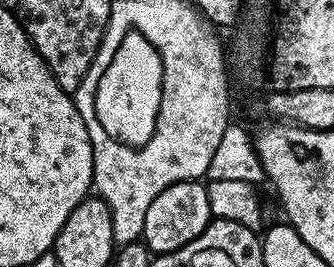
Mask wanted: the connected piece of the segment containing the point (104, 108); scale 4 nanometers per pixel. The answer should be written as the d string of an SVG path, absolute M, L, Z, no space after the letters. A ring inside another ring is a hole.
M140 30L126 32L120 46L112 54L110 62L96 78L92 92L94 120L98 122L102 136L108 142L140 142L138 150L144 150L158 136L158 114L166 96L166 60L164 52L150 40L144 42Z

